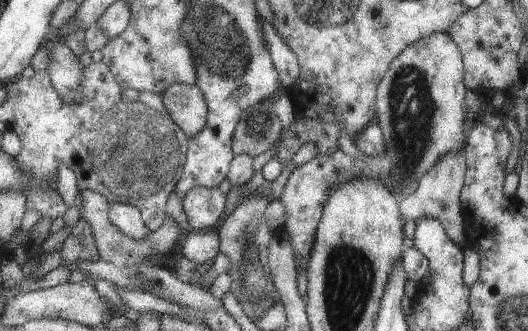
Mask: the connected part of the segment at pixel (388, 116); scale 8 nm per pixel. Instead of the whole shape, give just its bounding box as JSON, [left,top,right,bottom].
[277,32,464,270]

